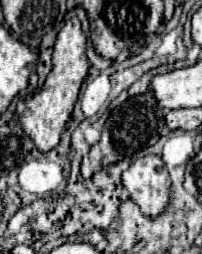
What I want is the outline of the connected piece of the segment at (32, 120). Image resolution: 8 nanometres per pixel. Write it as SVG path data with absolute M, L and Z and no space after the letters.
M77 17L69 19L63 25L63 29L59 31L57 41L53 45L53 67L51 67L43 87L31 99L21 101L21 105L17 101L17 113L19 113L21 127L23 127L25 135L29 135L41 151L51 151L53 147L57 147L59 137L65 129L65 123L69 121L69 117L73 113L73 105L77 101L79 87L89 71L85 43L87 43L87 39L85 39L85 33L81 29L79 19Z

